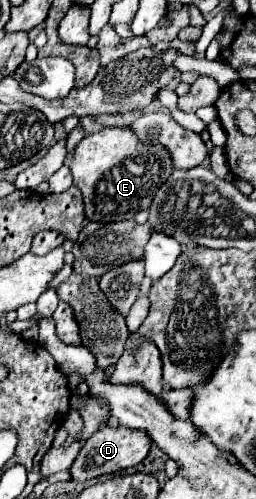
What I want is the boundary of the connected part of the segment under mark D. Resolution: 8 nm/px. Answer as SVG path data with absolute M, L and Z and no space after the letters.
M122 425L102 427L92 437L88 437L84 441L82 451L78 453L76 461L70 467L72 479L82 483L82 481L92 479L92 477L100 477L100 475L106 475L106 473L114 473L114 471L120 471L120 469L134 467L134 465L138 465L140 461L146 459L148 451L150 451L150 445L152 445L152 439L144 431L128 429L128 427L122 427Z

